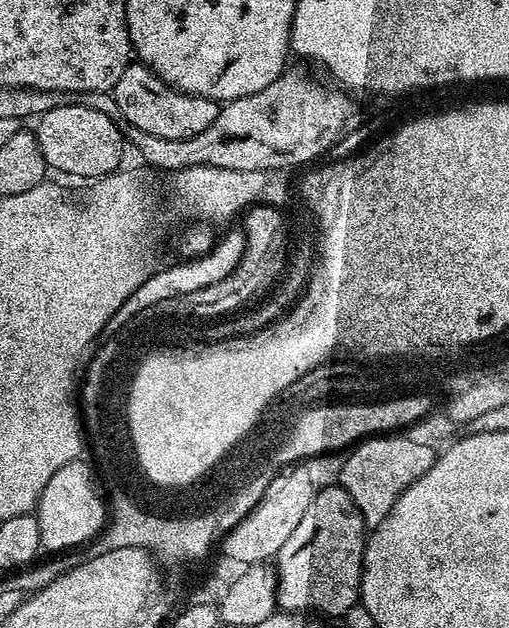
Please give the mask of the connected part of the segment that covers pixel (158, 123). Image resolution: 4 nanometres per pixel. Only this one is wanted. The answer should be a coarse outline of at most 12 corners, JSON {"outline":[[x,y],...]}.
{"outline":[[129,61],[110,92],[125,122],[190,140],[221,103],[167,86]]}

